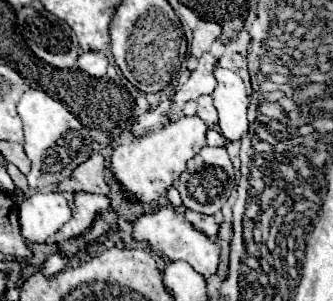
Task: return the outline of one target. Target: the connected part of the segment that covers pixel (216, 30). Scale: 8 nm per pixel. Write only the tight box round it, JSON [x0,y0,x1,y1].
[190,20,222,58]

